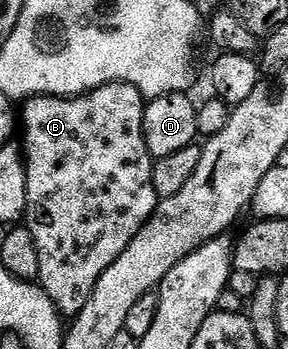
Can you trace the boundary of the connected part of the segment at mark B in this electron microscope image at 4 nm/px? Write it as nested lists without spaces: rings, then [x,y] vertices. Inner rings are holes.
[[[106,84],[100,88],[94,88],[83,96],[33,96],[26,101],[21,108],[21,148],[25,153],[27,165],[27,210],[25,213],[25,226],[33,234],[33,242],[37,246],[37,258],[39,259],[40,288],[53,302],[53,306],[64,318],[74,318],[81,314],[85,302],[93,294],[93,286],[97,286],[97,278],[121,258],[121,250],[133,242],[133,238],[145,226],[145,222],[155,212],[160,198],[155,193],[153,186],[153,170],[155,165],[153,157],[149,154],[149,146],[145,146],[145,134],[143,133],[143,109],[145,98],[133,86],[128,84]]]

